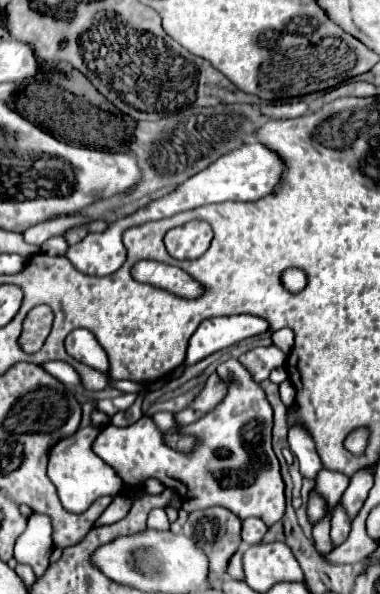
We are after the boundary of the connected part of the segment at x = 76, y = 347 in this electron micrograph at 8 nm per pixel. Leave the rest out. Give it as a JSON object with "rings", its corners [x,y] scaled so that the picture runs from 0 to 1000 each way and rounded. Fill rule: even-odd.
{"rings":[[[200,556],[184,559],[174,569],[174,589],[184,599],[195,599],[200,606],[279,626],[284,623],[284,603],[274,586],[258,579],[258,572],[242,566],[242,559],[232,556]]]}

